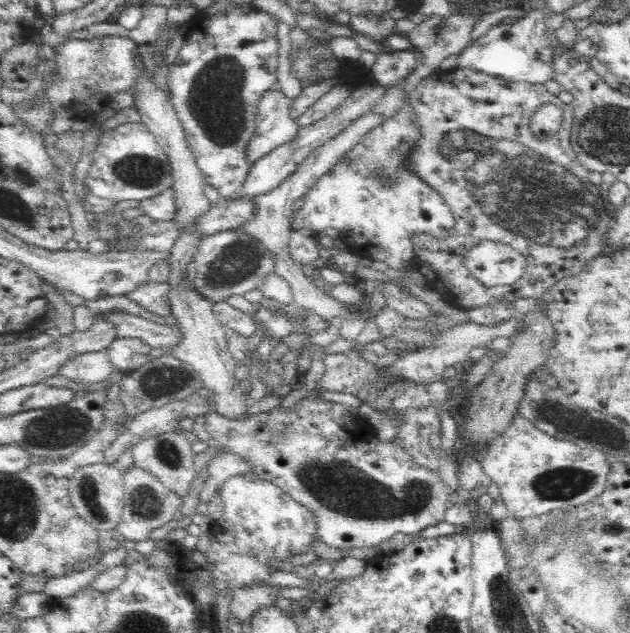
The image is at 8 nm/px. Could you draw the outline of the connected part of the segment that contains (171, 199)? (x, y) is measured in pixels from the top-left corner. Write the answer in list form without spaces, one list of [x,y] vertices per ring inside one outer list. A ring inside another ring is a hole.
[[[173,188],[166,189],[163,193],[158,193],[155,197],[141,201],[139,207],[124,210],[121,215],[124,219],[138,218],[147,215],[157,221],[171,221],[175,217],[175,192]]]

